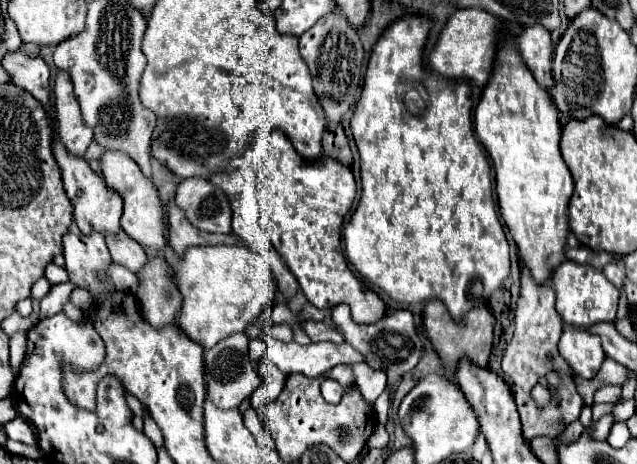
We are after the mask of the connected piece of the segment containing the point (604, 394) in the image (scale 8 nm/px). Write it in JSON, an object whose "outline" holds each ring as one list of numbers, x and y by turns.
{"outline":[[603,386,595,392,595,402,617,402,621,396,619,394,613,394,613,392,619,392,615,386]]}

